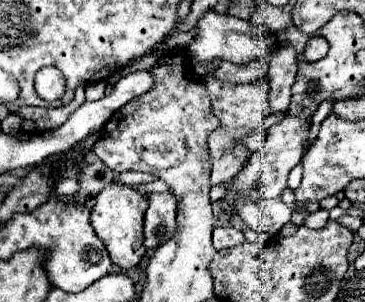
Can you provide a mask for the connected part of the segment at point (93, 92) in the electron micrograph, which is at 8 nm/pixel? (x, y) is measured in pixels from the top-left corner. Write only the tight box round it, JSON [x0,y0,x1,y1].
[85,81,106,100]

